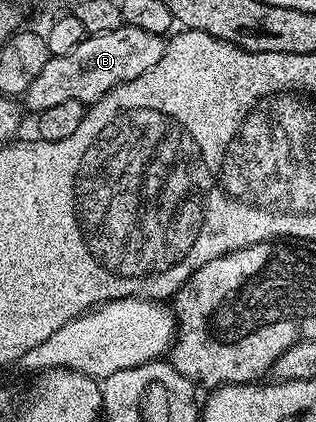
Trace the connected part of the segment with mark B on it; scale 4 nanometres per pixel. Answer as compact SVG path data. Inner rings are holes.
M126 24L113 32L87 36L67 55L51 57L45 68L41 68L37 80L33 80L33 84L29 84L27 89L26 109L38 112L45 108L53 108L65 100L93 103L105 97L122 82L137 80L141 72L149 72L149 68L153 68L153 64L157 64L157 60L163 58L166 47L164 35L144 32L141 28L133 28Z

